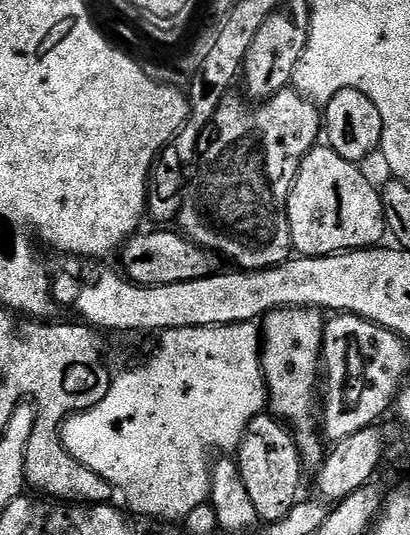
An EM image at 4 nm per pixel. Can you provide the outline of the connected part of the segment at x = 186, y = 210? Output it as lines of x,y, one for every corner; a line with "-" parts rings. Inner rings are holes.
292,87
257,103
233,95
226,95
215,114
213,129
204,141
199,163
188,181
176,223
182,236
194,240
208,252
216,252
218,257
225,259
226,256
233,263
230,265
238,269
274,268
290,259
294,251
287,214
289,195
303,158
312,148
318,147
322,139
323,112

